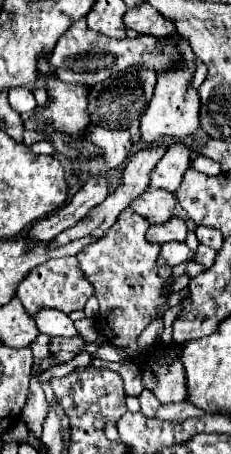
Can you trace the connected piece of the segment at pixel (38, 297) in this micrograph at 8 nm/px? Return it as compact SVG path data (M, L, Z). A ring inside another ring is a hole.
M70 256L70 258L48 260L44 264L36 266L36 270L30 270L30 274L26 274L24 280L18 284L16 296L20 298L20 302L28 314L34 314L34 310L40 310L40 308L58 308L58 310L70 314L74 310L84 310L86 300L90 296L94 296L94 286L84 276L84 272L80 268L80 260L76 256Z

